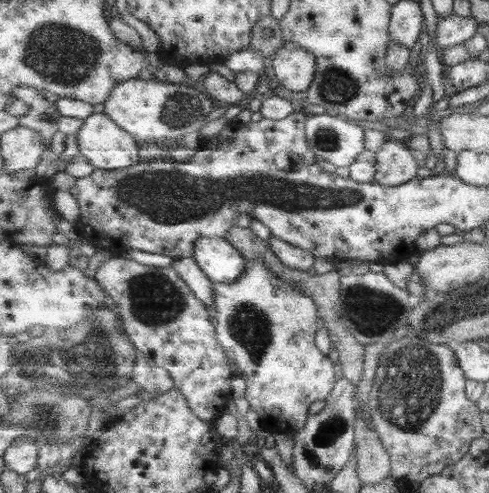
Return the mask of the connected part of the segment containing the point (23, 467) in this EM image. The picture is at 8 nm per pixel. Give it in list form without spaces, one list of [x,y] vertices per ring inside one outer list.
[[[21,436],[13,441],[3,456],[6,466],[14,473],[25,475],[38,468],[40,446],[31,436]]]

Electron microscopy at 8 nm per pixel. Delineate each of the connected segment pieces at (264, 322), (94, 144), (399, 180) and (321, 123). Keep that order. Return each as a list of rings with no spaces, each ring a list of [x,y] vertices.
[[[248,260],[247,270],[235,282],[214,282],[215,322],[217,339],[227,352],[236,368],[236,374],[245,376],[250,407],[260,416],[263,429],[295,434],[305,428],[310,418],[309,406],[317,400],[327,400],[336,388],[340,373],[335,370],[335,362],[323,354],[315,344],[315,334],[319,330],[320,310],[316,301],[307,292],[301,292],[295,284],[277,276],[263,260]]]
[[[104,112],[93,114],[90,118],[85,119],[85,125],[77,136],[77,143],[82,155],[95,169],[118,170],[130,168],[141,163],[139,156],[140,145],[132,133],[121,128],[119,124]]]
[[[388,140],[376,154],[376,160],[377,184],[397,186],[417,178],[419,164],[406,142]]]
[[[307,115],[306,133],[315,156],[336,168],[351,167],[366,150],[366,130],[347,118]]]

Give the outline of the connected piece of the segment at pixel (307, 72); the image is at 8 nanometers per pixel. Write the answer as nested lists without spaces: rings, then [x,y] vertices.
[[[285,42],[273,56],[271,66],[280,85],[295,93],[305,94],[316,78],[315,54],[297,43]]]

